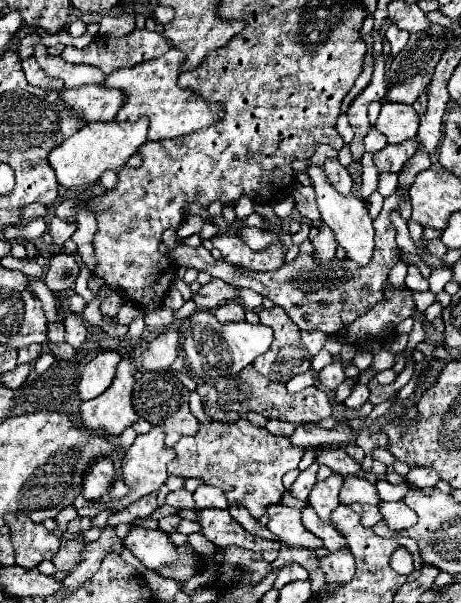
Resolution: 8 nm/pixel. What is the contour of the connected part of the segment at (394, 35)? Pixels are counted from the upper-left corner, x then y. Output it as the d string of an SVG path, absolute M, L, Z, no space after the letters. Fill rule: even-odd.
M391 25L391 27L387 29L385 37L387 37L387 41L391 43L391 57L395 57L395 55L407 45L407 41L409 41L409 31L403 31L403 29L399 29L397 25Z

